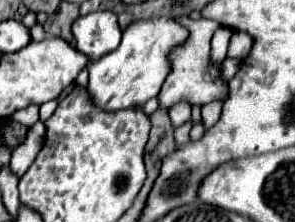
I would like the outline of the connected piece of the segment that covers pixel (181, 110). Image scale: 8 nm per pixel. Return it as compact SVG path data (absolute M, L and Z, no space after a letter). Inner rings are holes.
M177 103L175 107L171 107L169 117L171 117L171 121L173 121L175 127L179 127L181 123L185 123L185 121L191 117L191 107L189 107L189 103Z

